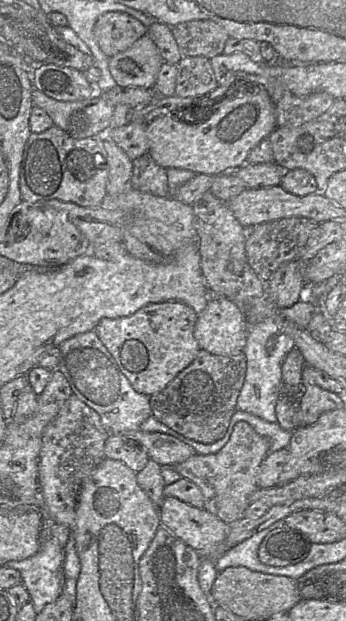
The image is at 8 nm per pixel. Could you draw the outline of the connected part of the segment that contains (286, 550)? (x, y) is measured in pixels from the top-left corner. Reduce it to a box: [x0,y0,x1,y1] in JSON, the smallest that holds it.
[258,524,311,567]

